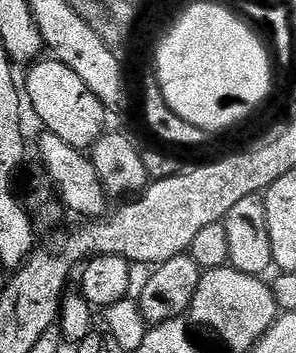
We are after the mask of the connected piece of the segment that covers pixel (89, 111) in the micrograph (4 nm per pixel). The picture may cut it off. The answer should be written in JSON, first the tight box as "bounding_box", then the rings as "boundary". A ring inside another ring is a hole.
{"bounding_box":[23,58,107,150],"boundary":[[[41,58],[28,69],[28,72],[29,77],[23,80],[23,92],[27,97],[28,107],[30,104],[34,114],[41,119],[40,127],[51,134],[59,134],[59,138],[63,138],[67,146],[75,146],[82,150],[92,149],[93,143],[107,131],[107,105],[99,102],[99,98],[95,98],[95,94],[87,90],[83,78],[79,78],[75,70],[67,70],[63,62]]]}

